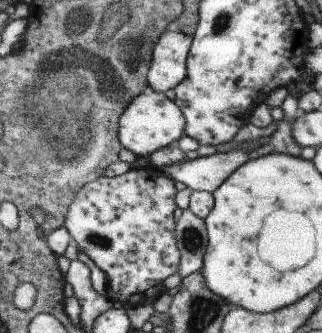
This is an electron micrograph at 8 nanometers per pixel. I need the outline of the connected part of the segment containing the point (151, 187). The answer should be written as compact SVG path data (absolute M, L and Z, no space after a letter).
M132 169L120 176L103 175L83 186L70 207L65 227L78 243L78 247L101 269L108 280L108 294L124 306L149 303L159 297L165 277L177 271L180 253L173 237L173 211L175 211L175 187L171 178L163 177L159 169Z

